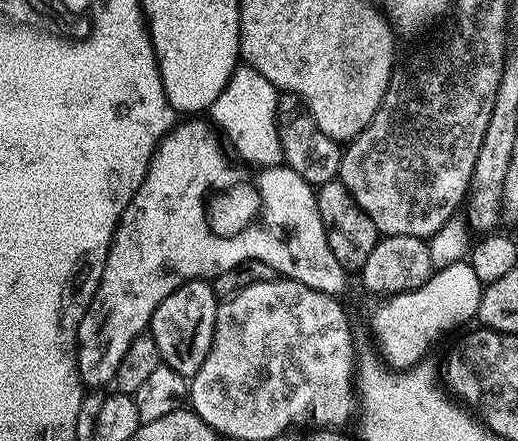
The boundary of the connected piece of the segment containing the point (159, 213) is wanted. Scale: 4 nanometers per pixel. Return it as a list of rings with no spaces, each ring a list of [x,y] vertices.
[[[189,118],[186,120],[189,120],[186,124],[178,123],[173,131],[165,135],[161,140],[161,145],[153,152],[147,174],[143,178],[135,198],[131,198],[127,210],[123,210],[121,220],[117,223],[117,229],[113,232],[113,241],[109,247],[107,262],[103,266],[103,274],[101,275],[98,289],[95,290],[93,301],[87,306],[86,313],[83,314],[83,318],[77,327],[75,343],[76,369],[77,375],[80,376],[80,382],[86,389],[101,390],[97,388],[103,387],[104,384],[112,385],[116,381],[117,367],[119,362],[123,362],[123,354],[127,354],[127,346],[131,346],[131,342],[135,342],[135,338],[139,333],[148,329],[159,302],[163,302],[163,298],[167,298],[167,294],[171,294],[176,288],[186,284],[188,280],[209,280],[212,277],[223,274],[223,270],[231,270],[231,266],[239,266],[239,262],[258,260],[259,262],[267,262],[267,266],[271,266],[271,270],[275,270],[278,277],[303,282],[303,286],[311,286],[311,290],[319,290],[328,296],[340,297],[342,295],[341,291],[345,288],[347,271],[336,261],[336,256],[332,252],[331,246],[328,245],[328,236],[324,230],[323,218],[320,216],[314,185],[309,184],[303,178],[299,178],[299,174],[295,174],[295,170],[284,166],[262,168],[256,173],[257,177],[252,180],[247,173],[240,172],[236,168],[236,166],[238,167],[236,163],[233,163],[234,165],[229,164],[230,157],[228,155],[225,157],[221,154],[219,144],[215,140],[214,131],[211,128],[209,130],[199,121],[202,119]]]

